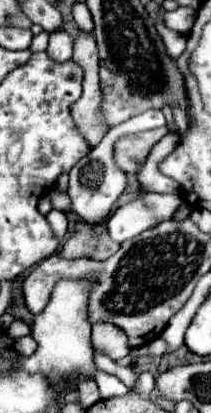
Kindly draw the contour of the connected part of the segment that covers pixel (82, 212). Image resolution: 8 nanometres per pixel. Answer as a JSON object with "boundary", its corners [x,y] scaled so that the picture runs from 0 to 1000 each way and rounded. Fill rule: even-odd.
{"boundary":[[[706,264],[697,274],[640,278],[621,288],[602,288],[583,303],[545,303],[498,337],[431,361],[422,375],[403,375],[327,419],[327,477],[346,492],[346,511],[422,545],[460,550],[479,540],[507,535],[507,525],[526,521],[526,506],[545,501],[564,472],[583,467],[583,458],[602,453],[602,424],[536,395],[536,346],[583,332],[583,327],[630,327],[630,322],[668,322],[725,308],[773,308],[791,293],[773,283],[773,274],[754,264]]]}

